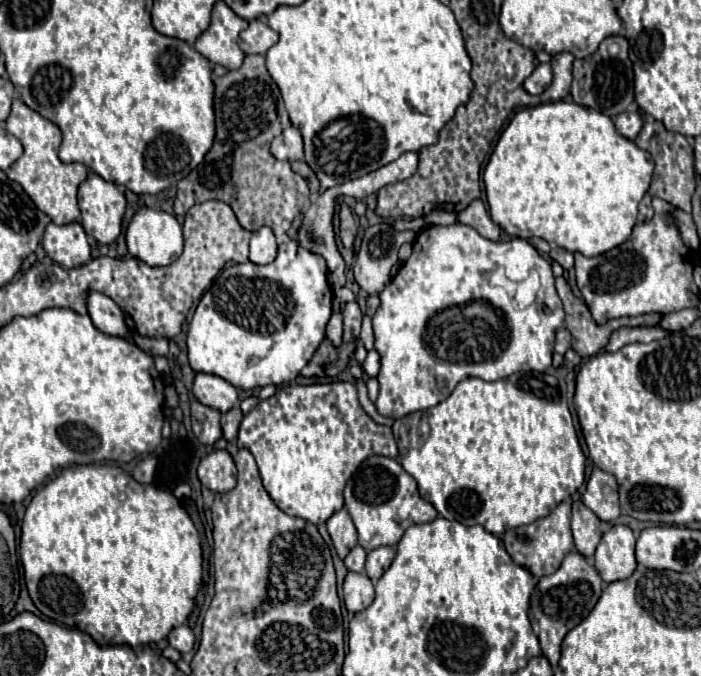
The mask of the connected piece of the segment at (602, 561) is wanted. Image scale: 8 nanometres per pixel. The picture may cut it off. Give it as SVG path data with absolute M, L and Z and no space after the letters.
M614 525L602 535L600 545L596 547L594 567L604 583L628 579L628 575L632 575L636 569L634 545L636 539L632 529L626 525Z

